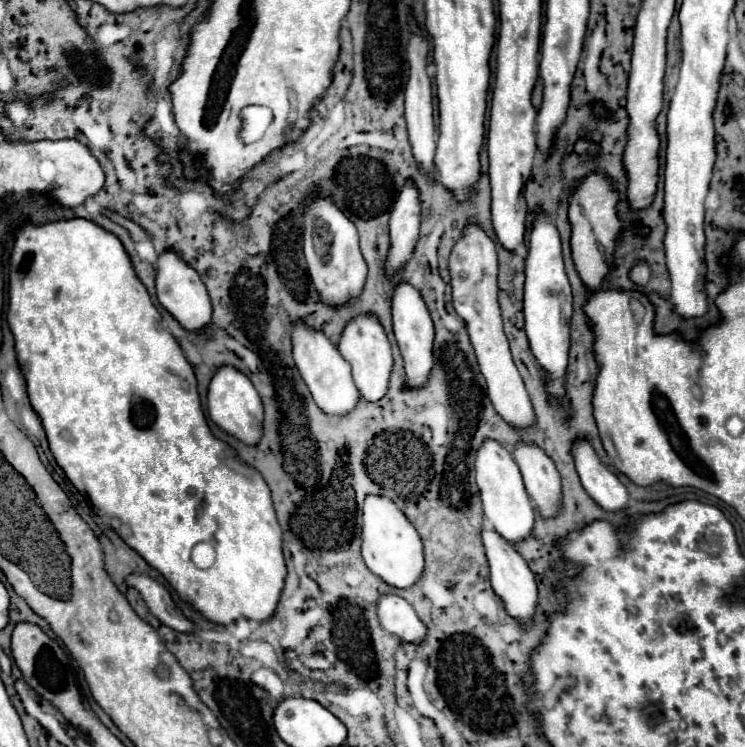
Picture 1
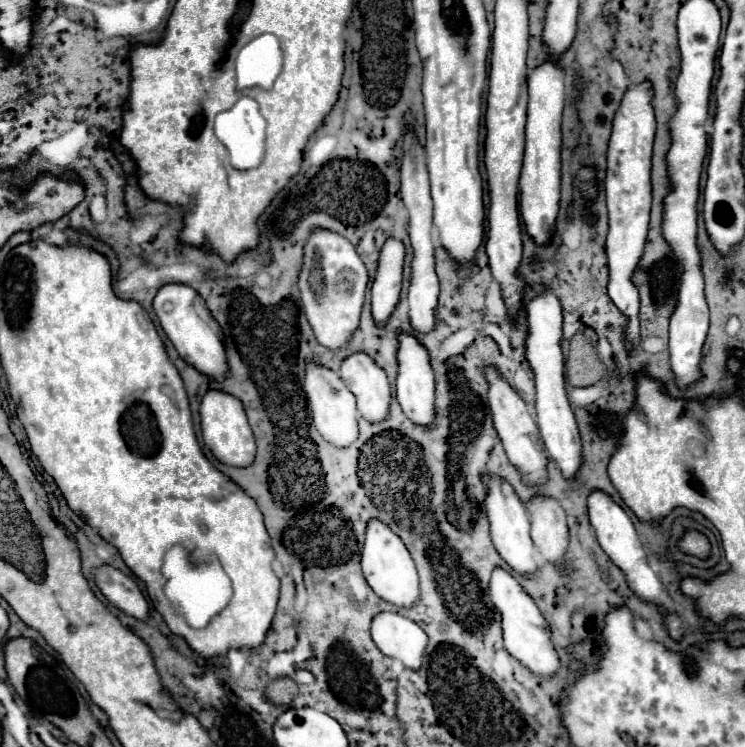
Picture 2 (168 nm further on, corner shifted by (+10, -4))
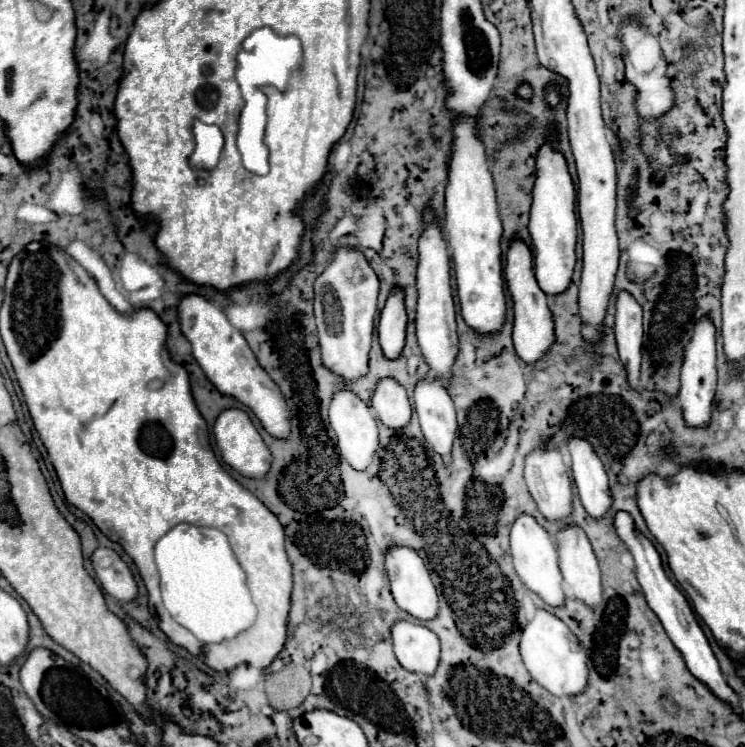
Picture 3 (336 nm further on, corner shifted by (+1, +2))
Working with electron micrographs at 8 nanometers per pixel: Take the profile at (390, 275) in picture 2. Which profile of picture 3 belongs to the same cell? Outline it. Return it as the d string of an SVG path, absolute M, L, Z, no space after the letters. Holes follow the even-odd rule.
M397 287L389 295L379 321L379 343L387 359L397 359L405 347L407 313L403 305L403 291Z

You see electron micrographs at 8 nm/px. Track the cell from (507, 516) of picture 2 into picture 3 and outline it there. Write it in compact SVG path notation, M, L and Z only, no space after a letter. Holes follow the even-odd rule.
M521 515L513 527L511 527L511 555L513 555L513 565L523 581L523 585L537 593L547 605L551 607L561 607L565 603L565 593L563 593L563 577L559 571L559 561L557 561L557 547L549 533L529 515Z

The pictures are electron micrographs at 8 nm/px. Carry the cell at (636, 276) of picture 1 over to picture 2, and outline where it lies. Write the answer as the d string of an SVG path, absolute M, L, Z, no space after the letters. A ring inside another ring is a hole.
M642 81L640 85L632 85L616 111L612 137L608 143L608 169L606 169L606 203L608 203L608 219L610 231L606 239L606 255L610 267L608 295L614 305L628 315L628 347L636 345L638 339L638 289L632 285L634 271L638 269L642 249L646 245L648 233L648 215L652 201L652 183L650 183L650 157L652 157L652 137L656 133L654 109L652 109L652 85Z

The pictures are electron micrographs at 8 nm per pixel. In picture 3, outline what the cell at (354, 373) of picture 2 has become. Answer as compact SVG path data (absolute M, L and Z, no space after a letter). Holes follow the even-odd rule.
M383 379L371 399L379 421L395 431L403 429L411 421L411 403L407 391L395 379Z

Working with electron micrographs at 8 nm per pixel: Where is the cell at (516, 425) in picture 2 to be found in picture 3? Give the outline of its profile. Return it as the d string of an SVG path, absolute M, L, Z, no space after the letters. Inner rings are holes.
M543 447L529 453L525 459L525 481L531 497L539 507L539 513L547 521L563 521L573 513L573 487L571 487L571 479L569 479L567 465L563 461L561 451Z

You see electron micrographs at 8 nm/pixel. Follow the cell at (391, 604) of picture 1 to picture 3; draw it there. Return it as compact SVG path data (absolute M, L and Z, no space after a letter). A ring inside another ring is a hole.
M397 621L391 627L393 647L399 663L419 675L433 675L439 665L439 639L437 635L419 625L409 621Z

